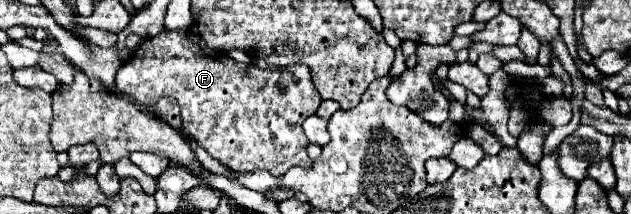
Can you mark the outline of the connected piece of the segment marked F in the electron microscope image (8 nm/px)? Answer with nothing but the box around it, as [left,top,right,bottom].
[115,28,321,176]

